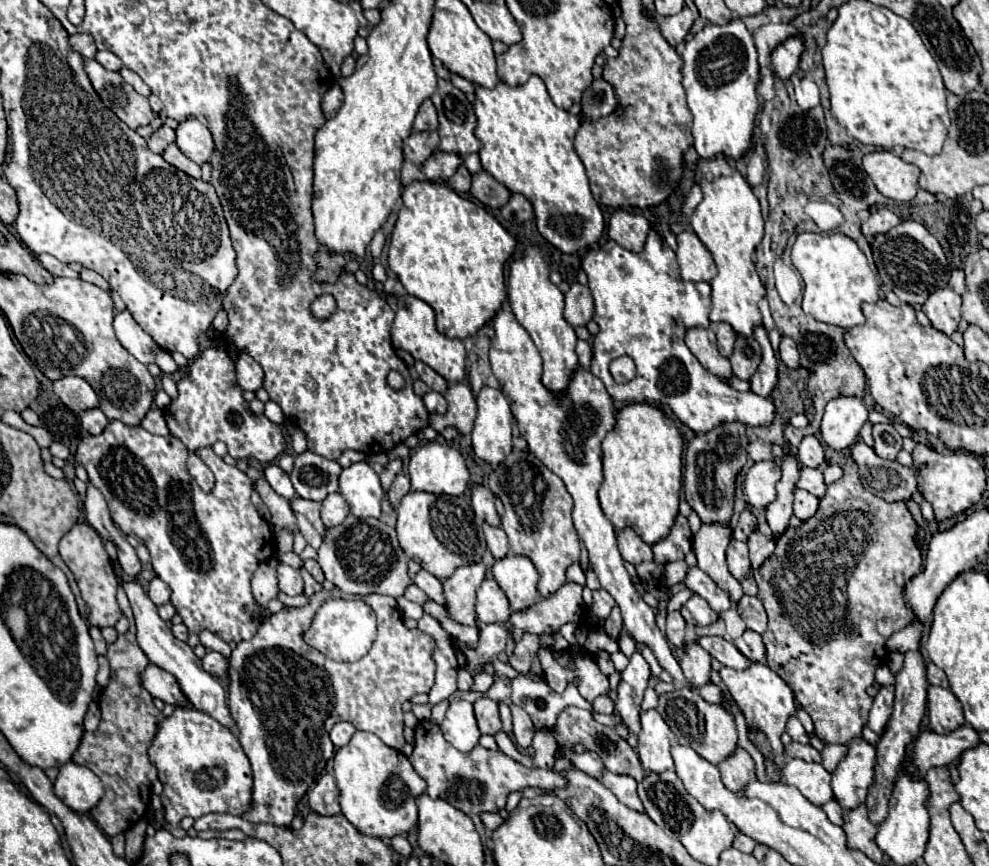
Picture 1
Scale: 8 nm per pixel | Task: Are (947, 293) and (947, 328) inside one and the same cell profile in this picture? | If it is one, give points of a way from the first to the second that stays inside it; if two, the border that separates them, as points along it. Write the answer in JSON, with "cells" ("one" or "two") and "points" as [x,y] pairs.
{"cells":"one","points":[[939,303]]}

